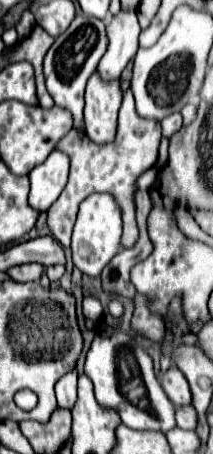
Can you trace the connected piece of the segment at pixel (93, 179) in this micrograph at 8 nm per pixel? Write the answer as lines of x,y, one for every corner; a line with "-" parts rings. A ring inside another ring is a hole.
127,90
123,94
115,142
109,142
107,146
97,146
85,134
71,128
71,132
65,134
65,138
59,140
59,144
55,146
55,150
61,150
69,156
71,170
69,170
69,182
67,182
65,190
61,192
61,198
57,198
57,202
51,206
51,210
47,210
47,228
49,228
51,236
61,246
67,248
71,244
71,230
75,224
79,204
93,192
107,192
115,198
115,202
119,202
119,208
123,214
121,248
135,246
135,242
139,238
139,230
137,230
137,222
135,222
135,192
137,192
135,182
143,172
147,172
157,162
159,142
161,142
159,122
139,118
131,90

